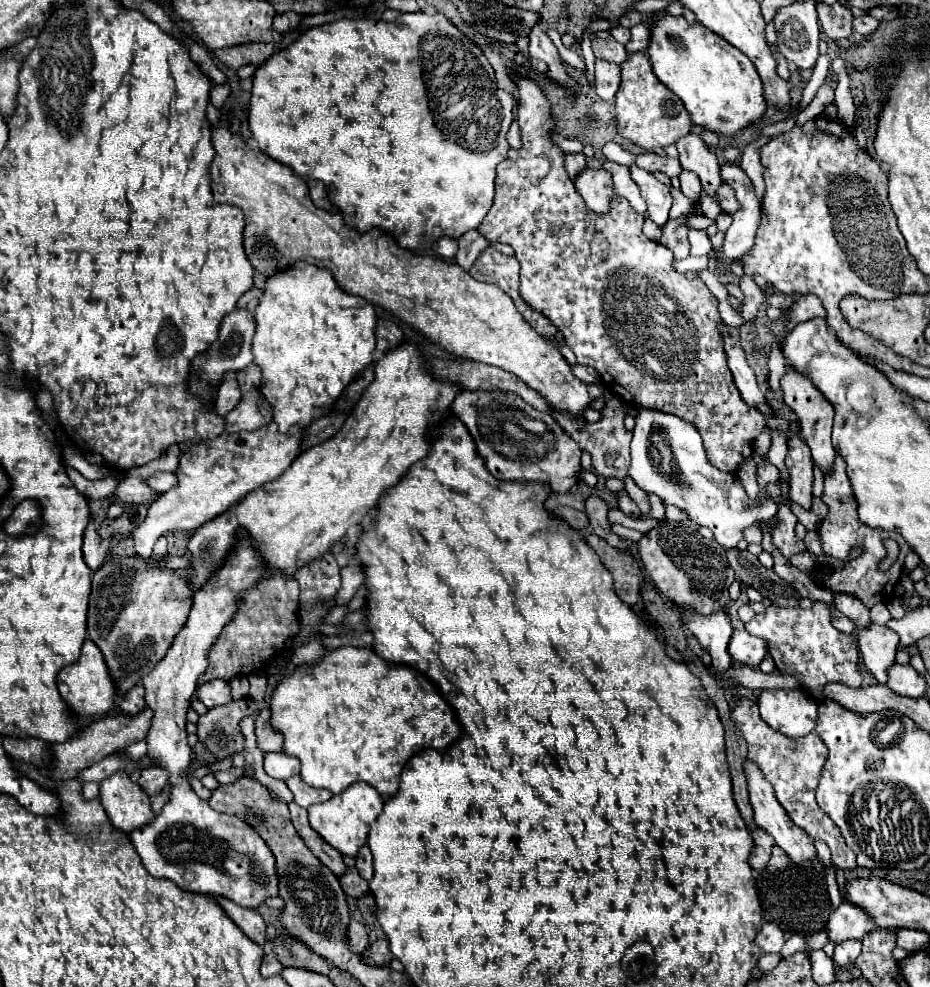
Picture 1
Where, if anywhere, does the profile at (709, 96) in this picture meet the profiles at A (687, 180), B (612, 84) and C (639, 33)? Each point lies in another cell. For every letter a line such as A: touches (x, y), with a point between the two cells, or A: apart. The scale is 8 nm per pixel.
A: apart
B: apart
C: touches (649, 37)

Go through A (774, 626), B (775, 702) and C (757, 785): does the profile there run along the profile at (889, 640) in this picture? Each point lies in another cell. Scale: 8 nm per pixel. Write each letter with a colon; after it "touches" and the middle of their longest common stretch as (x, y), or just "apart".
A: touches (858, 649)
B: apart
C: apart

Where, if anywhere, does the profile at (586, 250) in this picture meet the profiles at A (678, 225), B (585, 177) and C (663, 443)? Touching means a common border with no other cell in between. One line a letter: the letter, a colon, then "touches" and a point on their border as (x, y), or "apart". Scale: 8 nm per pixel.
A: touches (668, 248)
B: touches (585, 203)
C: touches (697, 432)

